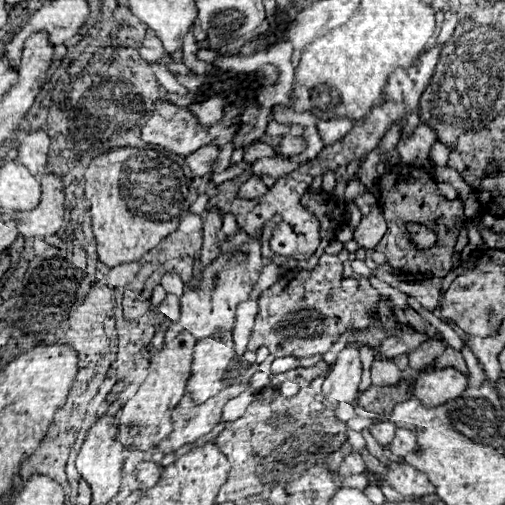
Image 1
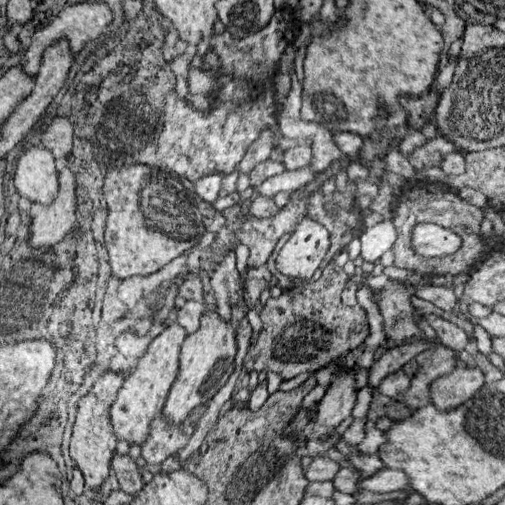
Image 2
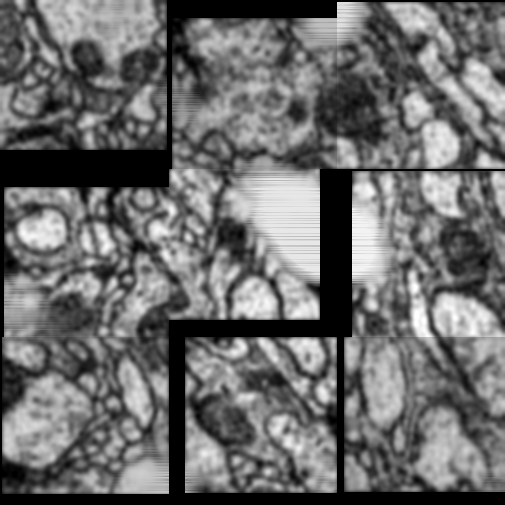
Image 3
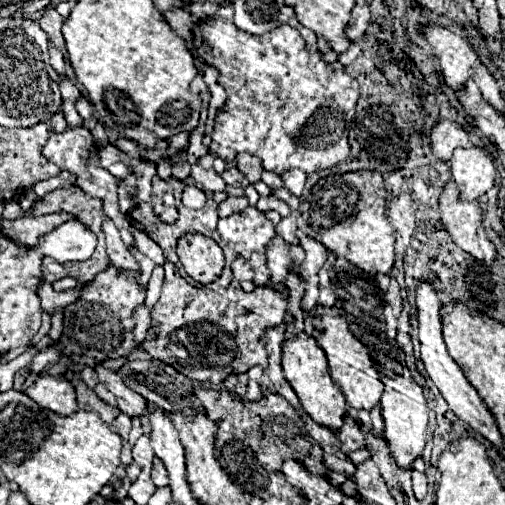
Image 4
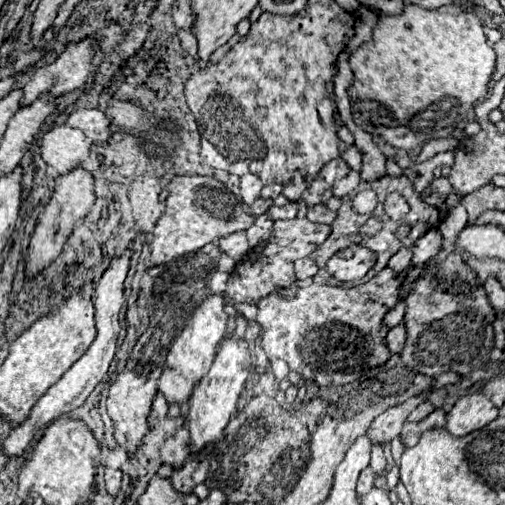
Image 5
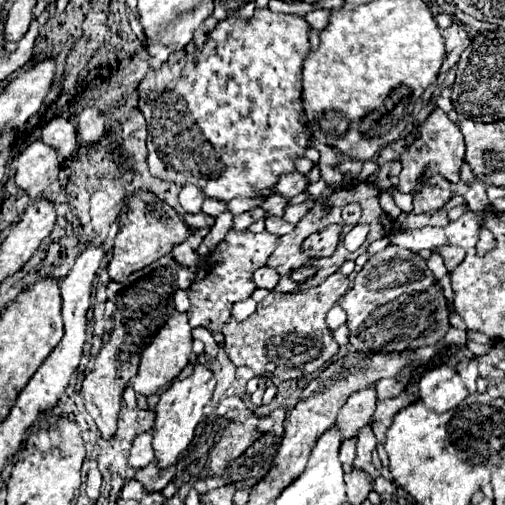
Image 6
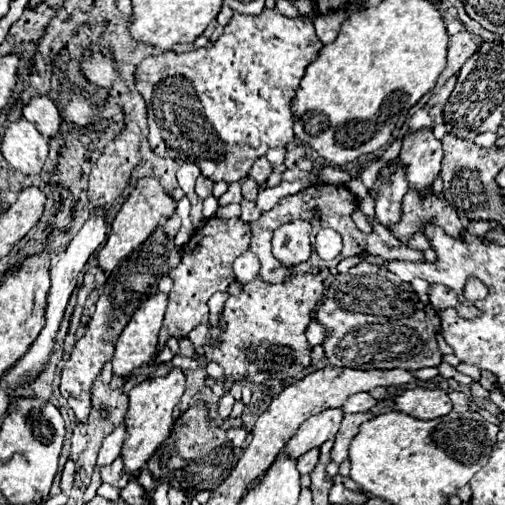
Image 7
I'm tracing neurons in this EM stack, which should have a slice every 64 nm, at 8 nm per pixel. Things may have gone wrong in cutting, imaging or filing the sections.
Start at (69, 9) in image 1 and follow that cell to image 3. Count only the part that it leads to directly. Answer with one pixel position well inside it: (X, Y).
(413, 19)

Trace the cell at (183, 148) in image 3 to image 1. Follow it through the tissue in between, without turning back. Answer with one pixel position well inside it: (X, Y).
(291, 145)

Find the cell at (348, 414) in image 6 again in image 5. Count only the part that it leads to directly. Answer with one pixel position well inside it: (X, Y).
(386, 427)

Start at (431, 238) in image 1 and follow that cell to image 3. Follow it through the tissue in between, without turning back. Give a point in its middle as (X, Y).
(45, 230)

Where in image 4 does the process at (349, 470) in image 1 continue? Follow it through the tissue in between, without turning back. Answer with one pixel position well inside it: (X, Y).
(159, 477)

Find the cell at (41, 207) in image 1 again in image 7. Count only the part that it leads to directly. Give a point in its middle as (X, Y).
(19, 220)

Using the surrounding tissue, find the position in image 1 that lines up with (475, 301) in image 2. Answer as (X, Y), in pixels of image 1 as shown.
(455, 304)

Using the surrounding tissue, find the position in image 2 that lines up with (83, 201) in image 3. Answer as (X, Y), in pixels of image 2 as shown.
(395, 215)

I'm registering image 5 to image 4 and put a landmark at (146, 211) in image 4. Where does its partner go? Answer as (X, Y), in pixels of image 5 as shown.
(415, 210)

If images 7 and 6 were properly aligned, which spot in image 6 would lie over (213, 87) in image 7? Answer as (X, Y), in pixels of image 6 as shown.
(208, 98)

